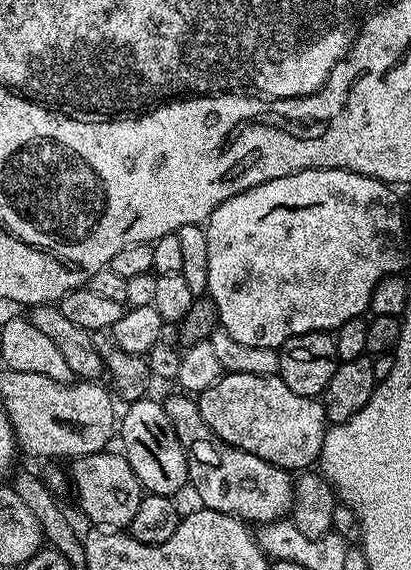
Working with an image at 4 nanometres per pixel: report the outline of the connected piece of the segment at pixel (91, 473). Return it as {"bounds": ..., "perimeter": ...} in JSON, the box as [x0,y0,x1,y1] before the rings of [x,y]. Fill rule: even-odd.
{"bounds":[69,451,145,531],"perimeter":[[[104,451],[76,457],[70,462],[69,481],[75,485],[75,493],[79,496],[79,509],[91,520],[90,524],[108,531],[123,531],[130,526],[137,507],[141,507],[141,499],[145,495],[143,484],[133,475],[133,467],[129,467],[122,452]]]}

